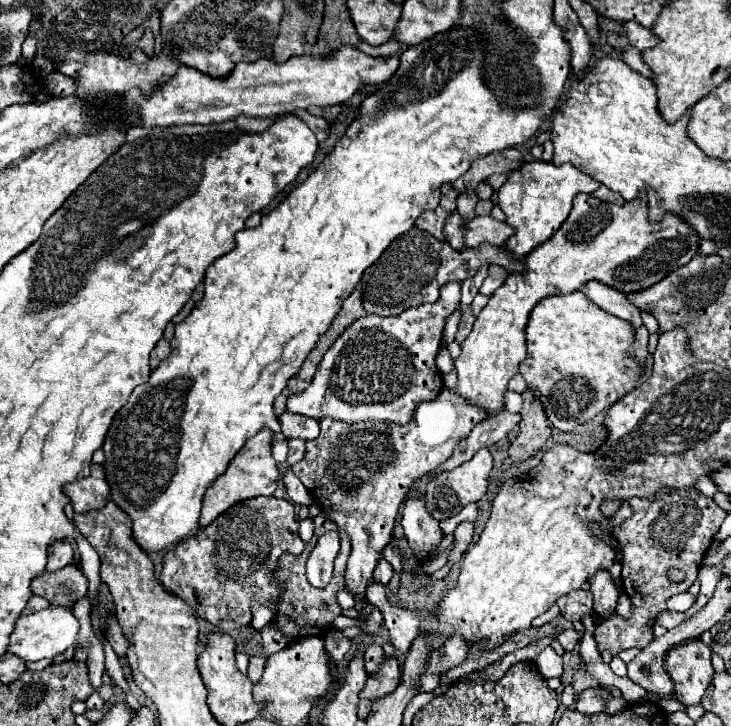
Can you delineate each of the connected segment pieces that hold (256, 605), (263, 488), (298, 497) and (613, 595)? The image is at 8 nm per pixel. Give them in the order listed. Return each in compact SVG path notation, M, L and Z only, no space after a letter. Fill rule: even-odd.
M251 600L251 605L253 614L251 625L259 631L273 620L274 613L273 610L266 606L262 606L258 601Z
M260 430L260 434L252 436L244 444L244 448L230 462L228 470L220 478L216 478L216 482L204 494L200 526L208 526L214 518L218 518L224 510L228 510L232 504L236 504L240 500L248 500L248 498L256 498L256 496L272 496L278 486L278 476L280 476L280 472L278 472L276 460L272 458L272 432Z
M292 472L284 474L284 484L286 484L286 490L288 490L288 498L294 504L298 504L298 506L310 506L312 504L312 494Z
M600 570L596 576L590 578L590 590L594 594L594 612L600 618L610 618L616 614L616 604L618 604L618 588L612 582L610 574L606 570Z

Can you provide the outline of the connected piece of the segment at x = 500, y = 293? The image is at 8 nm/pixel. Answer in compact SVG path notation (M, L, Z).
M584 192L578 194L574 198L574 208L570 216L560 226L560 230L548 242L540 244L536 250L532 250L532 254L526 256L524 272L508 274L506 282L490 296L490 302L476 316L472 332L462 342L462 354L454 362L456 374L458 374L456 392L464 396L468 402L488 410L488 416L500 412L504 408L504 392L508 388L508 380L518 372L518 364L526 356L524 330L526 330L530 312L542 298L554 296L558 292L560 294L576 292L590 280L598 280L624 294L650 288L652 284L664 280L670 272L688 264L692 256L696 254L698 244L700 244L700 238L696 236L696 232L674 214L666 214L662 222L650 224L644 200L634 200L634 202L626 202L624 206L616 206L616 204L600 202L598 198L592 198L592 194L584 194Z

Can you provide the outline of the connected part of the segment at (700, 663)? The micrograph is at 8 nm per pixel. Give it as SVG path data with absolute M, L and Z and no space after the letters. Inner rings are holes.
M700 638L684 642L666 654L666 670L674 680L674 696L684 706L700 704L714 676L712 650Z

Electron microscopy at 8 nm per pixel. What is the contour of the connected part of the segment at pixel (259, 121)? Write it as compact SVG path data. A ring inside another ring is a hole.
M240 116L236 118L236 124L240 130L266 130L272 124L272 118L248 118Z

